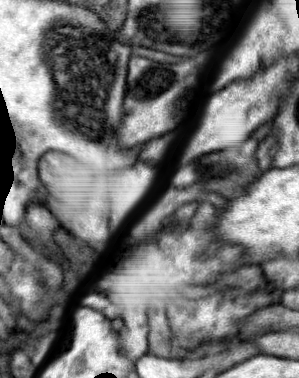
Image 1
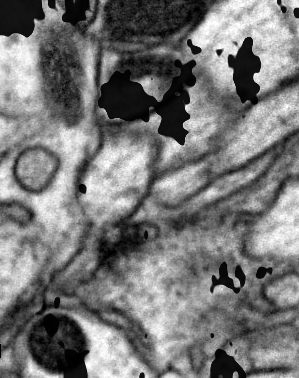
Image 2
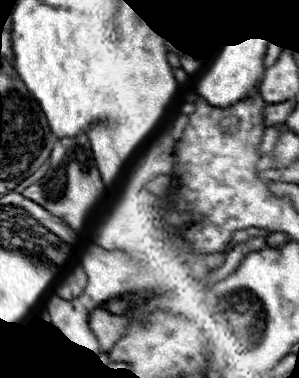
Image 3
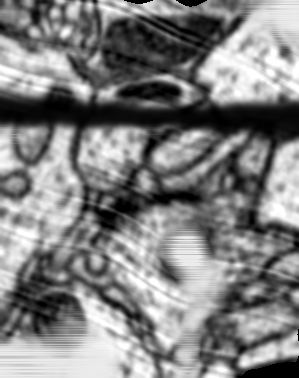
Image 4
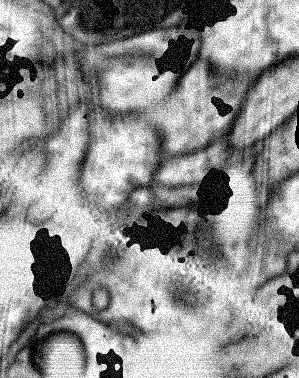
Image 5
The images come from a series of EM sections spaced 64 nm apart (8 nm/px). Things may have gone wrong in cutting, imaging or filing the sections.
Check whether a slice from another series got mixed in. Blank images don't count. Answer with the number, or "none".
none

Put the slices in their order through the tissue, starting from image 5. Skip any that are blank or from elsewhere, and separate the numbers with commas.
5, 4, 2, 3, 1

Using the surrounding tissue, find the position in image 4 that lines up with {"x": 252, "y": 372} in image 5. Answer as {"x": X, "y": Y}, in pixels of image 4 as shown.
{"x": 244, "y": 340}

